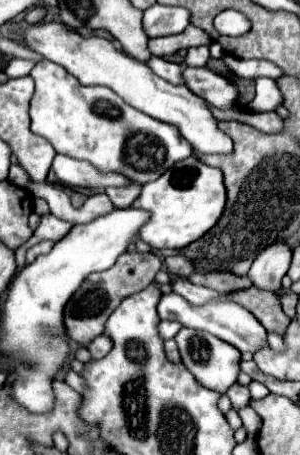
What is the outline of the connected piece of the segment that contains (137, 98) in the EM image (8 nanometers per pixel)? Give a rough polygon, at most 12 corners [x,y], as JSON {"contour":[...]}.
{"contour":[[33,24],[23,42],[81,84],[175,126],[197,154],[233,152],[203,98],[99,36]]}

